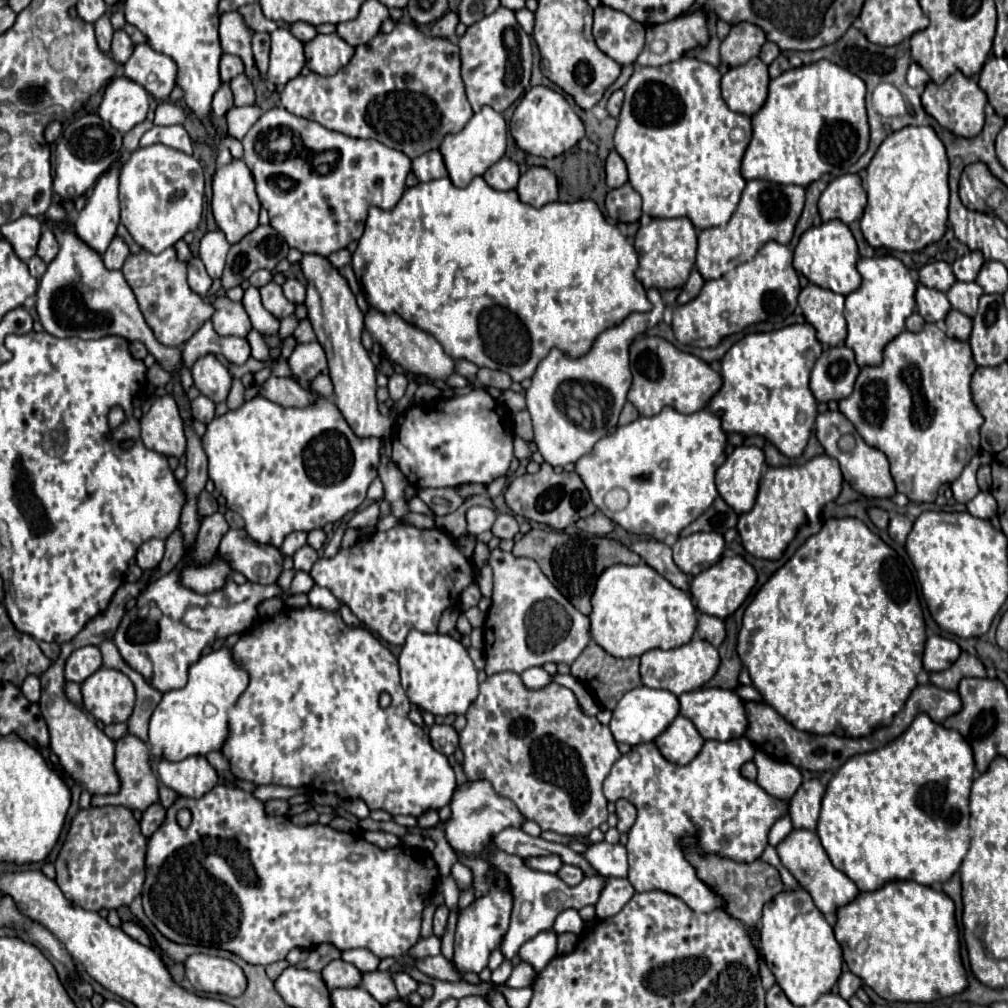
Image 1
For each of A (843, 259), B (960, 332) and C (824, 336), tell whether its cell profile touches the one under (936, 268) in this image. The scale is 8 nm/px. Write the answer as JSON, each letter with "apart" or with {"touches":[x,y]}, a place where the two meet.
{"A":"apart","B":"apart","C":"apart"}

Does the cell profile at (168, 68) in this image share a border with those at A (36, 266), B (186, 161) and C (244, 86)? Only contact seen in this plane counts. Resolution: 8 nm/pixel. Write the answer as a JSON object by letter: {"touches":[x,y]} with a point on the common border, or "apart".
{"A":"apart","B":"apart","C":"apart"}

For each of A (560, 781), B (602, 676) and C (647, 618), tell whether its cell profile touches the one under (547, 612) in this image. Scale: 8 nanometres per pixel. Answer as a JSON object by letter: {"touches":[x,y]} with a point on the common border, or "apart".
{"A":{"touches":[505,670]},"B":{"touches":[581,651]},"C":{"touches":[589,627]}}

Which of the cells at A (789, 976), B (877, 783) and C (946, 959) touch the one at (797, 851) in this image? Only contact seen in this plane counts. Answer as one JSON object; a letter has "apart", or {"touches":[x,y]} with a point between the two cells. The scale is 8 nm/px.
{"A":{"touches":[813,901]},"B":{"touches":[834,865]},"C":{"touches":[846,903]}}

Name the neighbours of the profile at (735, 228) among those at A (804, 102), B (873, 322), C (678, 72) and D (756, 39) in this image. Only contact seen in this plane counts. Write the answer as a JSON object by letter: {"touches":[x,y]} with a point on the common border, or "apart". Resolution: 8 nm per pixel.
{"A":{"touches":[775,182]},"B":"apart","C":{"touches":[732,212]},"D":"apart"}

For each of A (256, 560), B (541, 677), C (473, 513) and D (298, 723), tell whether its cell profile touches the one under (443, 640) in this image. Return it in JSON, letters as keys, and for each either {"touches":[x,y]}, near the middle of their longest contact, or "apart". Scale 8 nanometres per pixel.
{"A":"apart","B":"apart","C":"apart","D":{"touches":[400,682]}}

